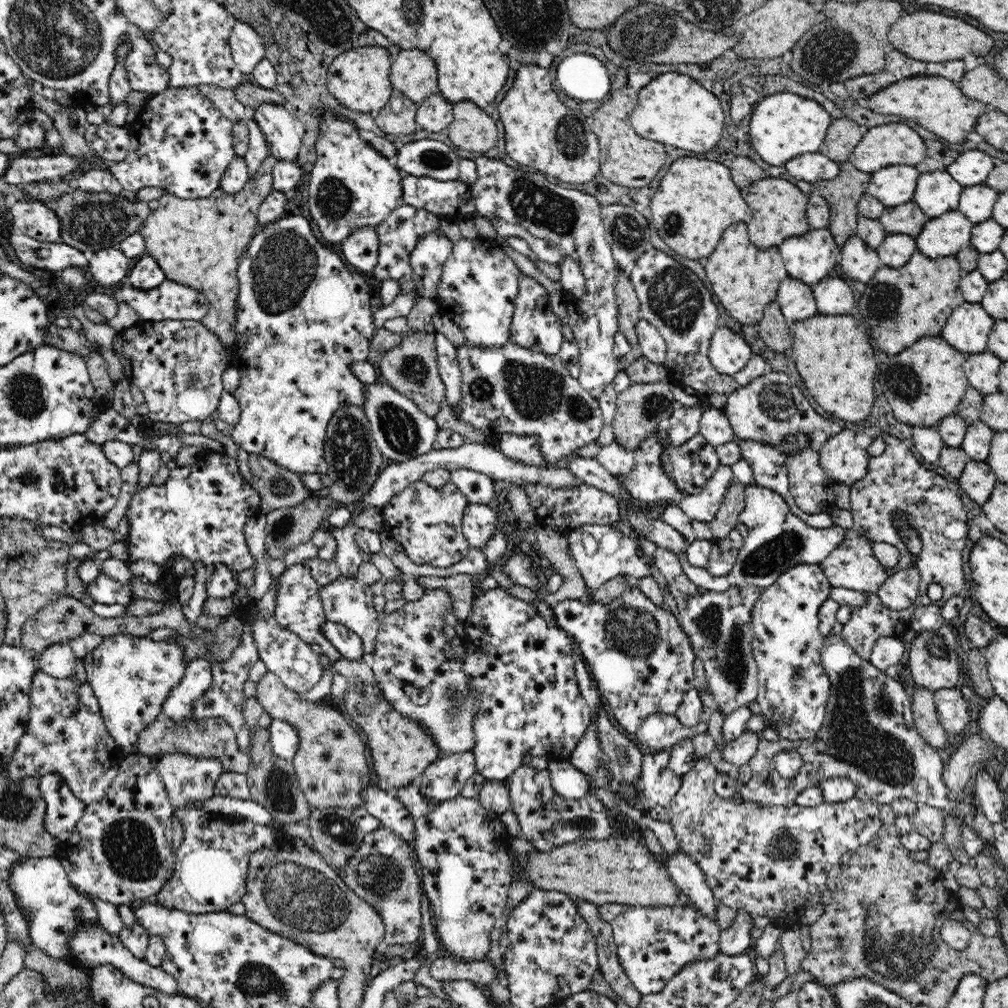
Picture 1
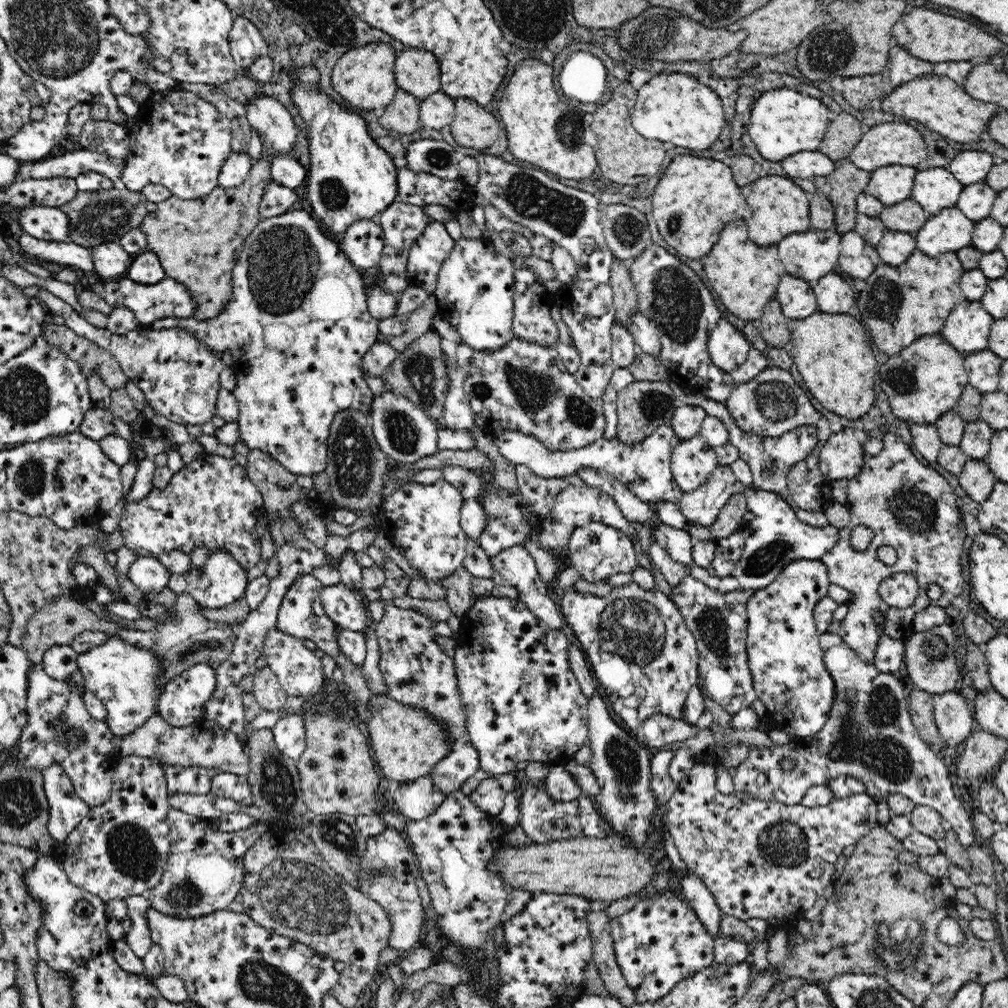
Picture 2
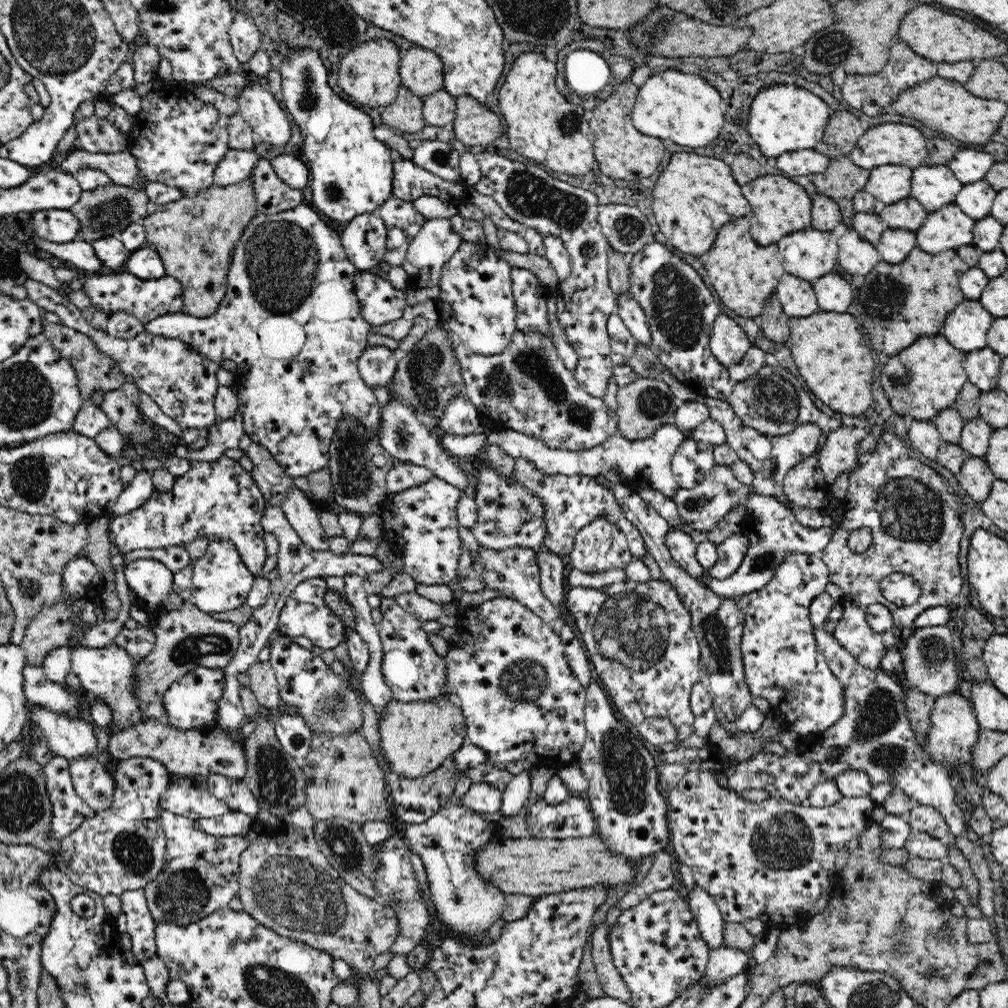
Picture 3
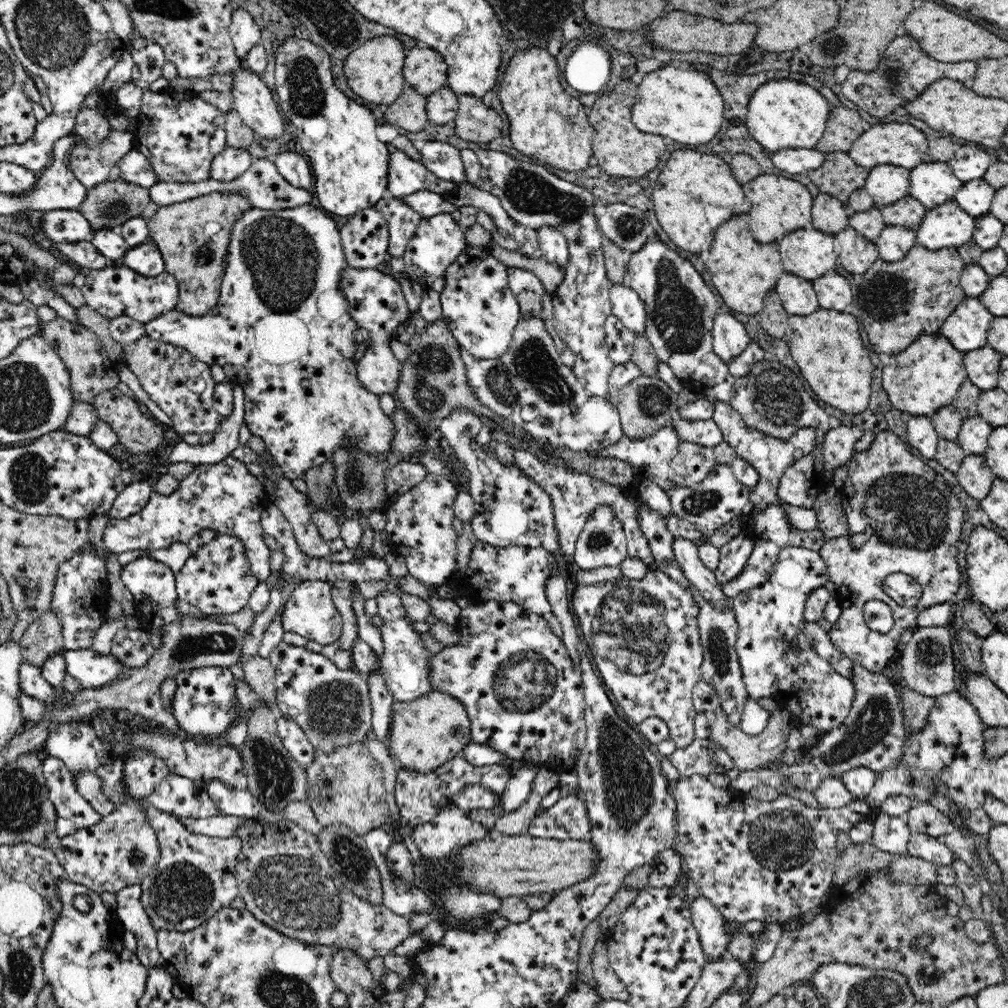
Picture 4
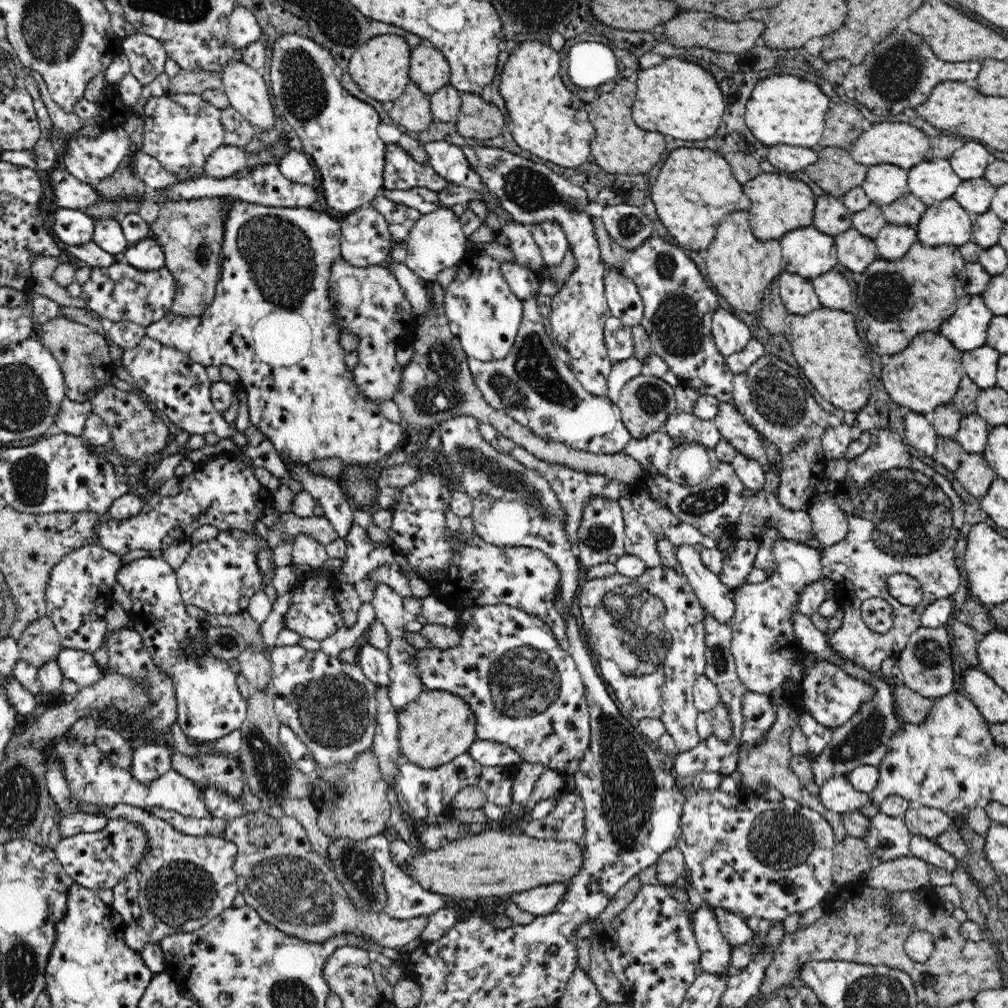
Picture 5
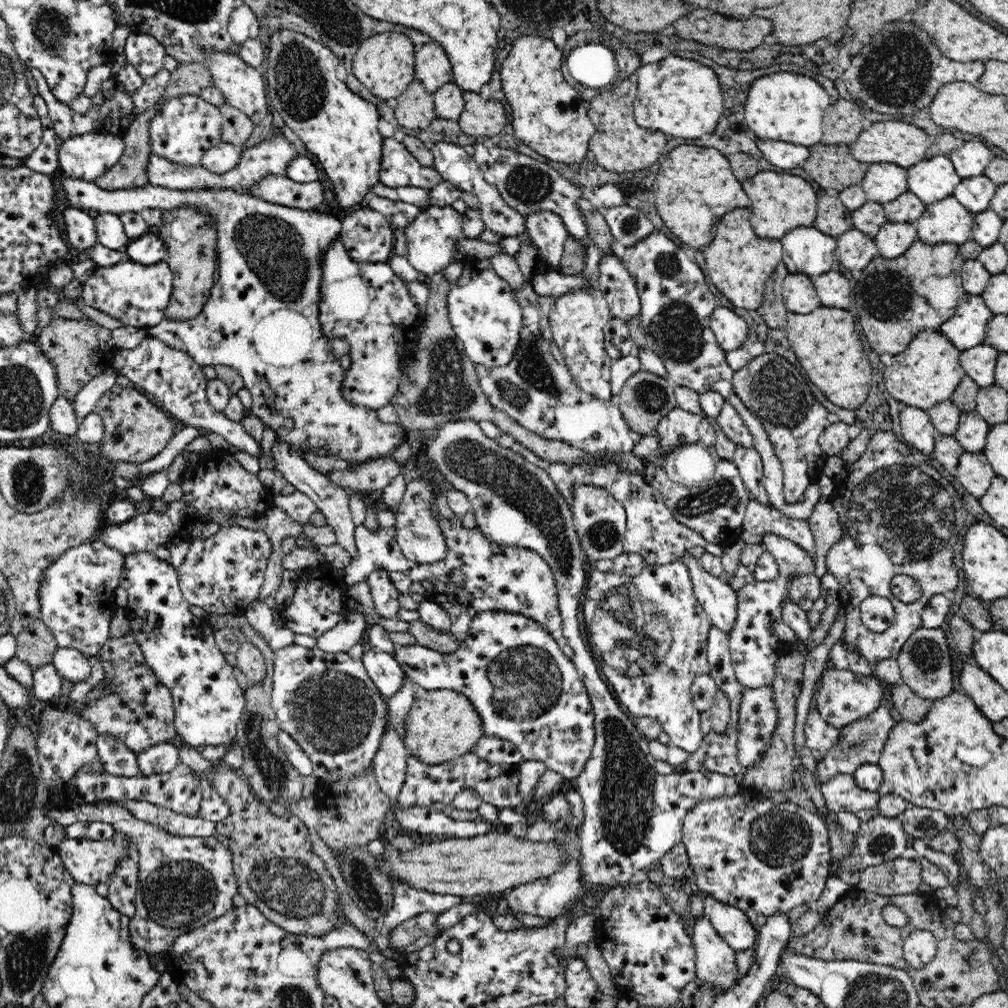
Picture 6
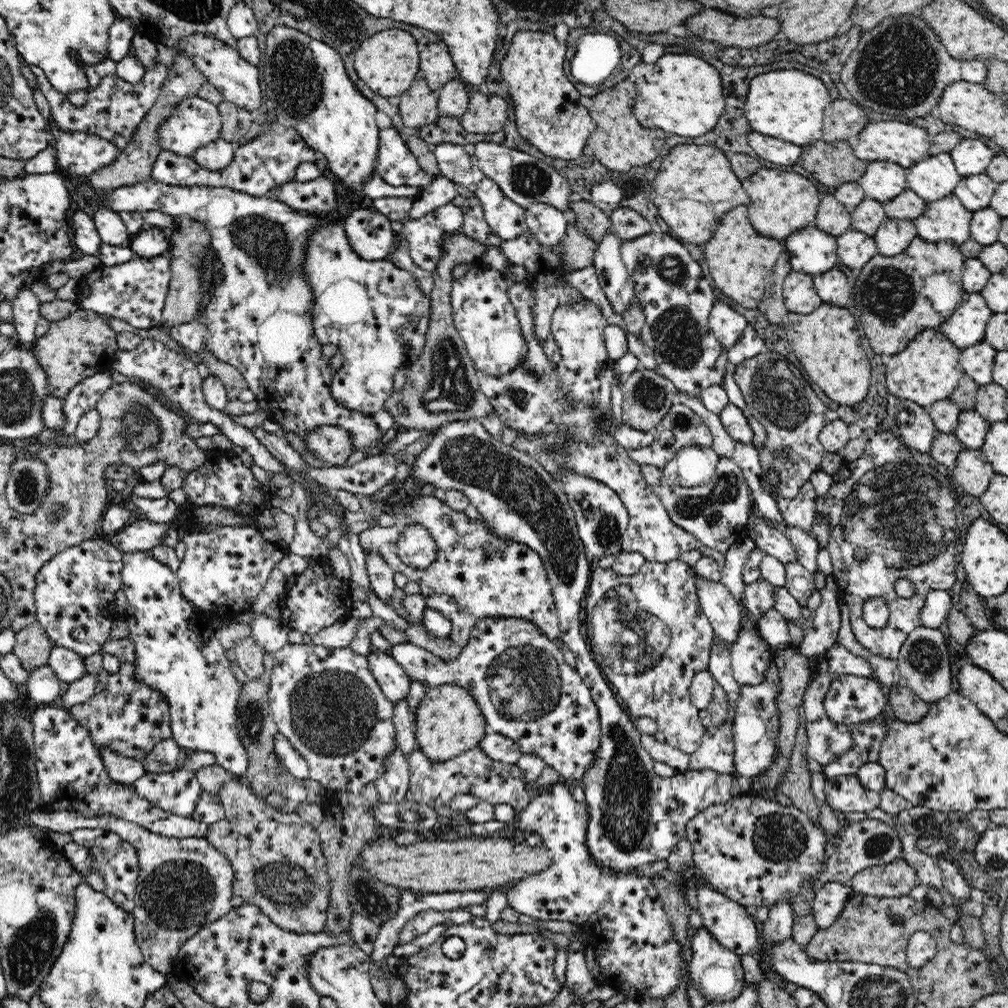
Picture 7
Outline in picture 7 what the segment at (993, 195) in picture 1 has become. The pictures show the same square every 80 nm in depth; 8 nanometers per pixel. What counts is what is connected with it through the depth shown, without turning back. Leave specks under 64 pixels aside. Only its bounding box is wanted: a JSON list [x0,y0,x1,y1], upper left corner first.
[953,173,999,212]

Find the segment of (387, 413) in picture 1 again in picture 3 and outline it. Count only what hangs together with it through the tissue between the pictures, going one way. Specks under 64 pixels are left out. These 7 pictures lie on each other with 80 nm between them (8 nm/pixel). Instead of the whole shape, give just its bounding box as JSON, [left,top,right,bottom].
[376,396,469,494]

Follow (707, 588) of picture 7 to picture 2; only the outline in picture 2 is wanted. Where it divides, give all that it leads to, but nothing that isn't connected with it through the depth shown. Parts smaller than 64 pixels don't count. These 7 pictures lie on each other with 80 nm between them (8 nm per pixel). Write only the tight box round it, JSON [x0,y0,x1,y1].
[652,523,694,566]

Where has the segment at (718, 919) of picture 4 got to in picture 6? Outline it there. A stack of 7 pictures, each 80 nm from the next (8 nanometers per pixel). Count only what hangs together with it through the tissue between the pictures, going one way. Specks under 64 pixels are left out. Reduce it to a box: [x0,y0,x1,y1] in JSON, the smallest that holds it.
[690,915,739,993]

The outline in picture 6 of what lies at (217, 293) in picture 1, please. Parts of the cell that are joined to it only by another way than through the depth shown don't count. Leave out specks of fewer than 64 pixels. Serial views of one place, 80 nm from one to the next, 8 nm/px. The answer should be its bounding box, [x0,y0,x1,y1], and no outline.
[152,204,217,320]

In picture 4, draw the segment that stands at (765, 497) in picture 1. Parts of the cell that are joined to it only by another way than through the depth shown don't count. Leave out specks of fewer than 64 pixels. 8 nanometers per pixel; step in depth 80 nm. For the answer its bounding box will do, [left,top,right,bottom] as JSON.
[719,504,827,601]

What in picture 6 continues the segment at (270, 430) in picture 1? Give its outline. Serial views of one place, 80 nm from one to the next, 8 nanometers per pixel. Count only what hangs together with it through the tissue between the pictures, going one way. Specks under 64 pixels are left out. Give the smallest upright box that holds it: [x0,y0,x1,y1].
[60,177,407,466]

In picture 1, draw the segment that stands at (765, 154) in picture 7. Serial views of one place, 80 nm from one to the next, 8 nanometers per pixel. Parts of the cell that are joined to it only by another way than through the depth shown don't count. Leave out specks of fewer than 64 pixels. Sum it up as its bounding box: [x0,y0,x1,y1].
[784,152,840,184]

